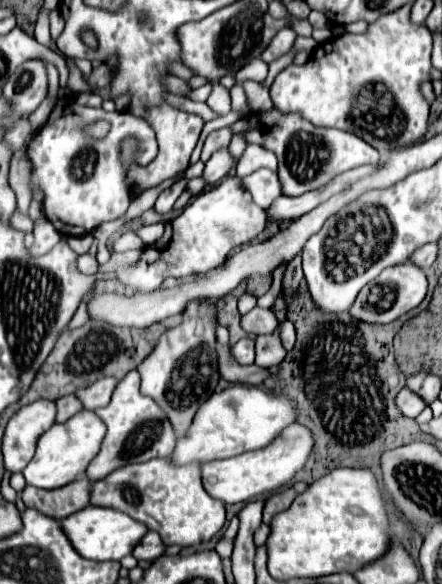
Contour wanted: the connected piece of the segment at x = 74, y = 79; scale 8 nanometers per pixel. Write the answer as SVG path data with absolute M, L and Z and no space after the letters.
M67 59L67 65L69 67L69 77L67 81L68 89L73 93L92 92L92 89L89 86L86 86L81 71L71 59Z

